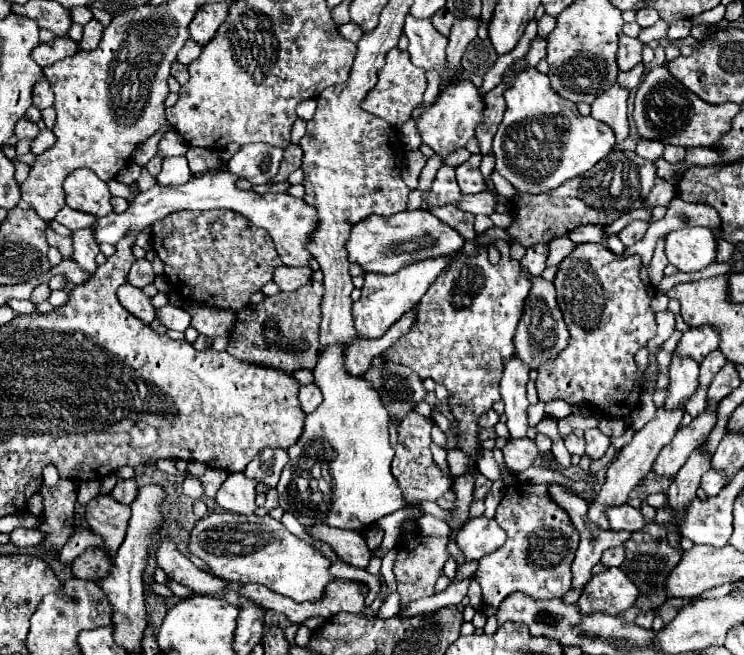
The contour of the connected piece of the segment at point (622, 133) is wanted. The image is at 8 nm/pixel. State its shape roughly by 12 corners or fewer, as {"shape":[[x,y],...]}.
{"shape":[[615,82],[591,116],[615,130],[617,142],[629,136],[629,90]]}

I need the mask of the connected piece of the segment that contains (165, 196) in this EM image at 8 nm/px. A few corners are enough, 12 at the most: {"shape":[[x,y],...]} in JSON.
{"shape":[[231,172],[155,184],[95,224],[117,244],[171,212],[229,208],[265,228],[285,266],[307,266],[315,208],[247,192]]}

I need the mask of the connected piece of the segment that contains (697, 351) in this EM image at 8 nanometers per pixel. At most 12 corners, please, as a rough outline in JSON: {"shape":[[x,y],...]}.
{"shape":[[711,324],[691,328],[677,344],[679,356],[697,362],[719,348]]}

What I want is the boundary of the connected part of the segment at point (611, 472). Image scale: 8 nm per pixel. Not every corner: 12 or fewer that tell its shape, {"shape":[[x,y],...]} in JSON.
{"shape":[[657,408],[607,470],[589,518],[609,530],[603,508],[629,500],[673,440],[685,414]]}

